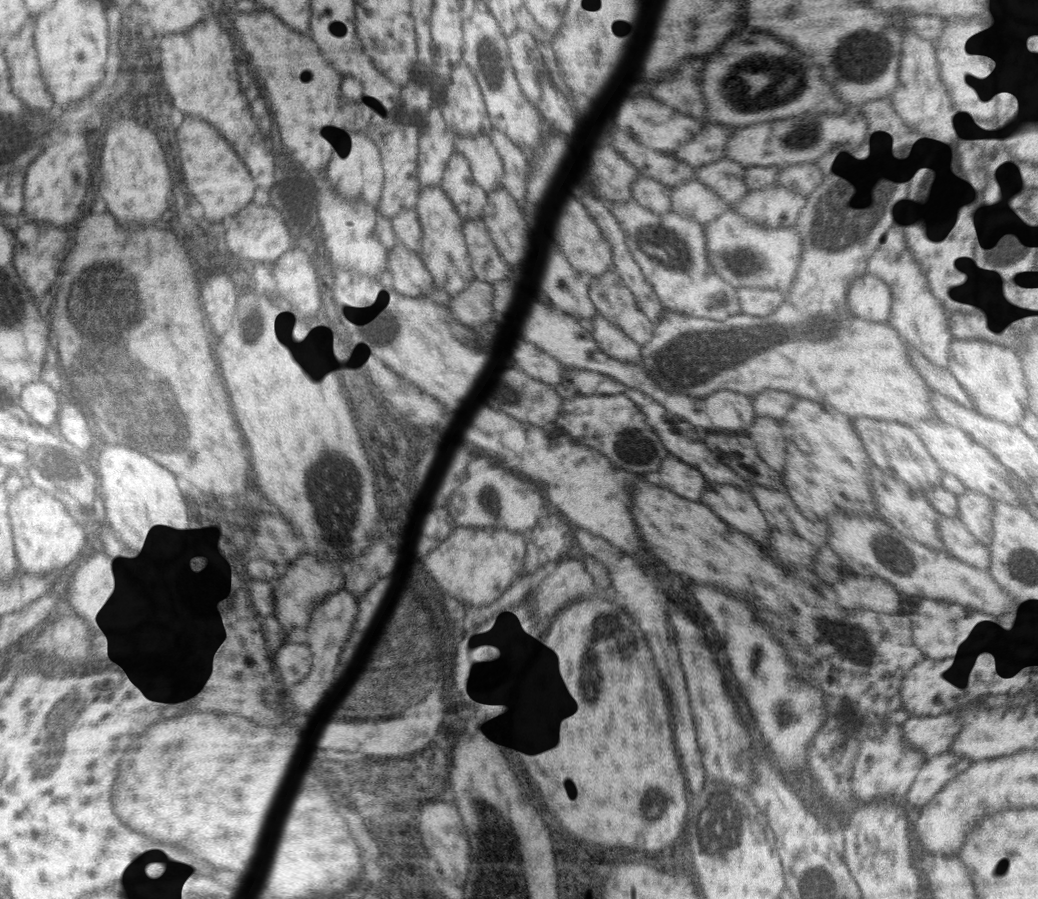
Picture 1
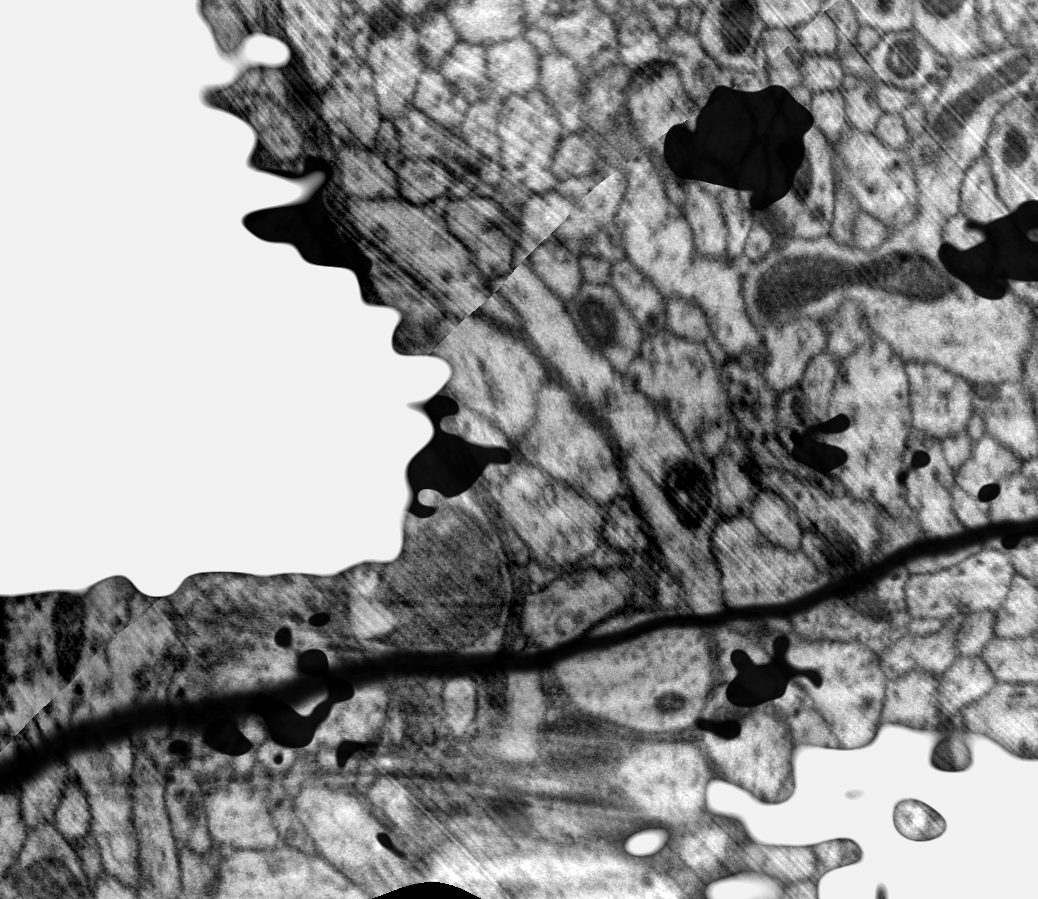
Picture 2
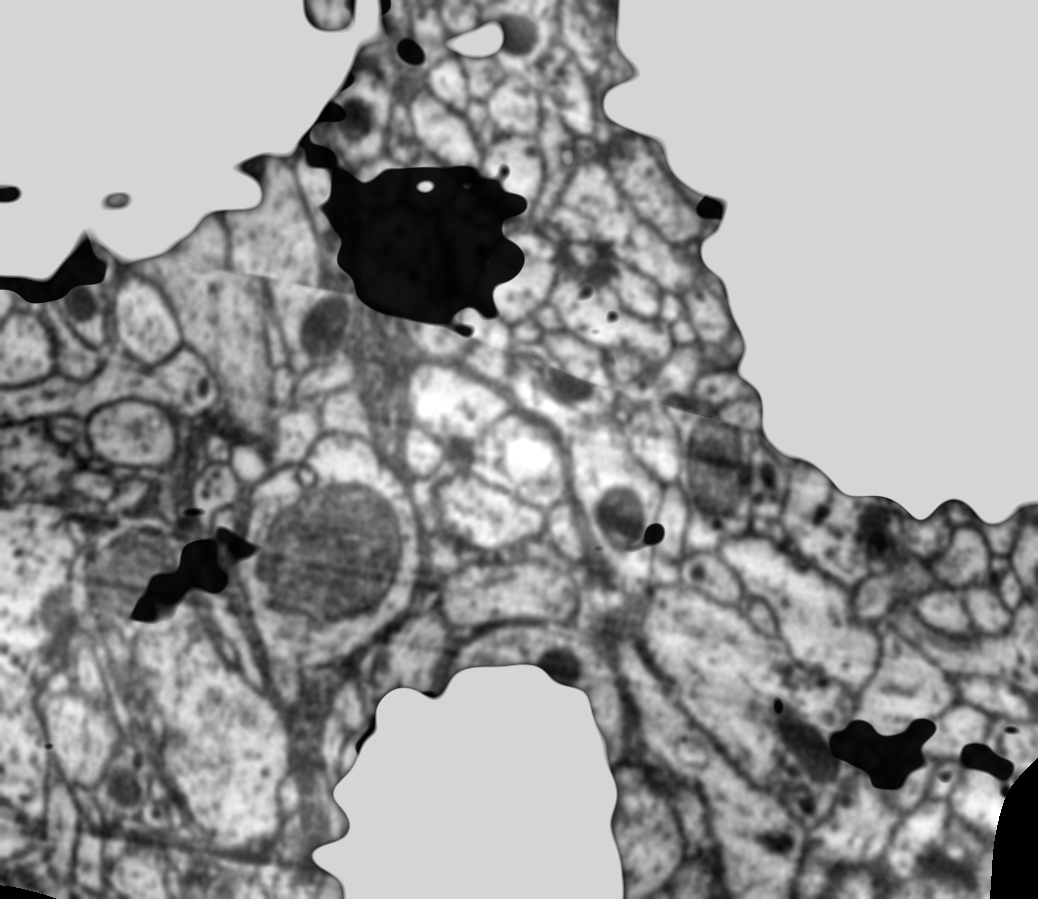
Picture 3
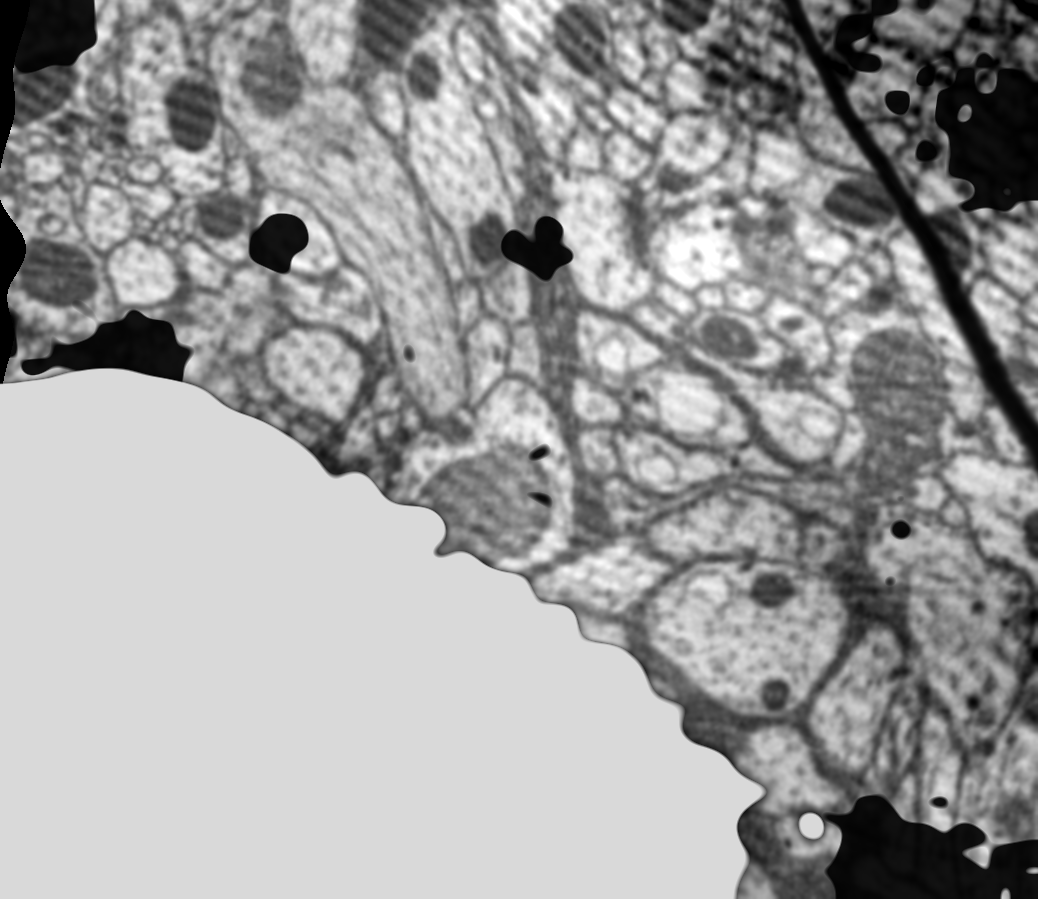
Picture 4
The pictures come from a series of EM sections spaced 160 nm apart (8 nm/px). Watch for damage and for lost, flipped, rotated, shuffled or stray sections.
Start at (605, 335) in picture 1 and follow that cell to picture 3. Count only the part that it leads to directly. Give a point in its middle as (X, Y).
(641, 294)

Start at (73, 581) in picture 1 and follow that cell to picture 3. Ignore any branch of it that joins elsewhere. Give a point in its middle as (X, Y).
(135, 433)

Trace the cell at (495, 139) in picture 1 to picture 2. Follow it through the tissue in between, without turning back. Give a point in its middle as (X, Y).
(560, 78)

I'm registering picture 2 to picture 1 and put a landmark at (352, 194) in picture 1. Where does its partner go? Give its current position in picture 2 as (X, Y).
(346, 111)

